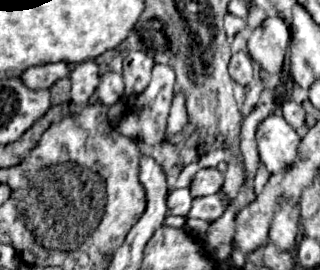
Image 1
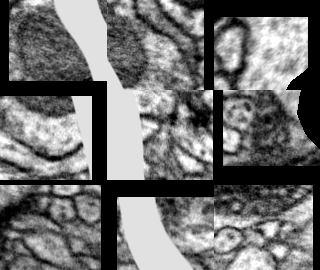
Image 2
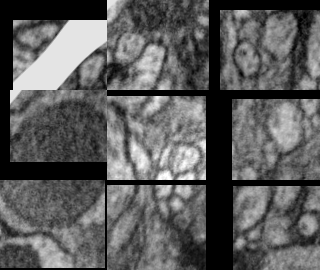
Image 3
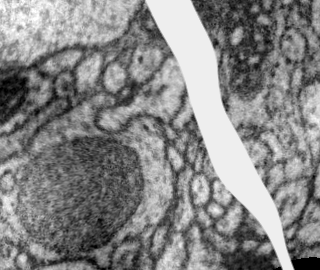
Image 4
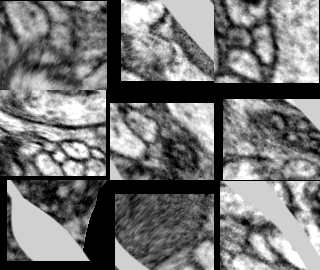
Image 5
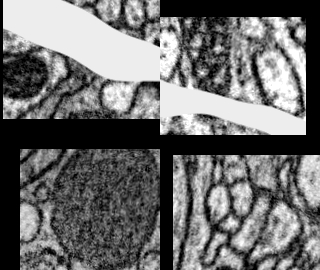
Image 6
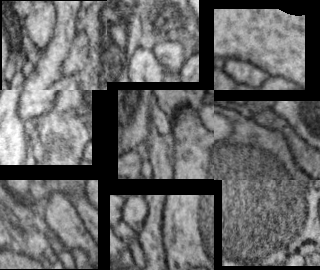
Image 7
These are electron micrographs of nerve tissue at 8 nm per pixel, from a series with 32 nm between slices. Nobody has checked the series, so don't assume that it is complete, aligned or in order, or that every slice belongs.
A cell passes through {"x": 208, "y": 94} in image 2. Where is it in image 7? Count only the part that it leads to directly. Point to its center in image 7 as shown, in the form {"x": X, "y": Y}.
{"x": 193, "y": 72}

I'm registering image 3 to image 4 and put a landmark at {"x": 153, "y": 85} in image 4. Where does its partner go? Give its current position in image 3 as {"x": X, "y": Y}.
{"x": 131, "y": 68}

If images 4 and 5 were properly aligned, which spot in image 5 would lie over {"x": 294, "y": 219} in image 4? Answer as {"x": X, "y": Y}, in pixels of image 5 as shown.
{"x": 11, "y": 26}

